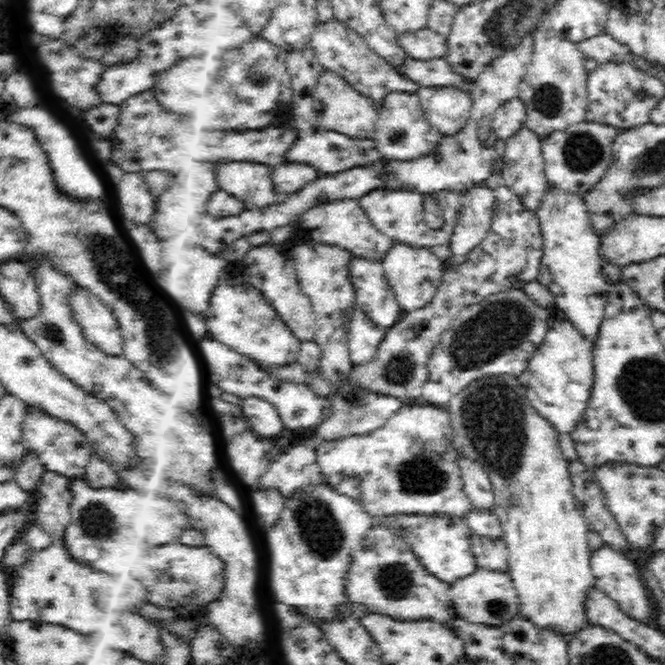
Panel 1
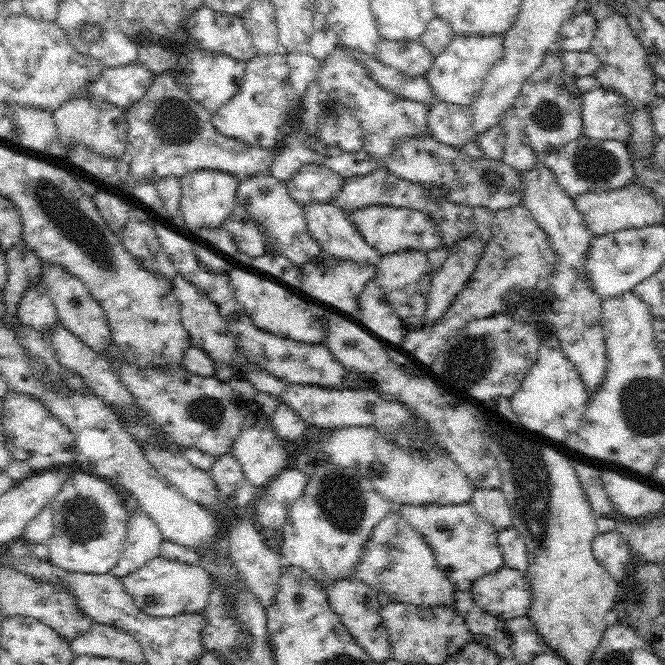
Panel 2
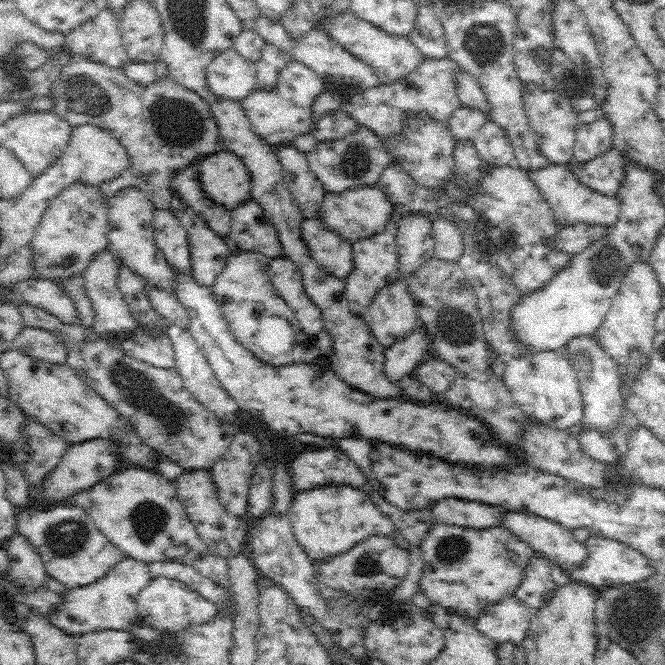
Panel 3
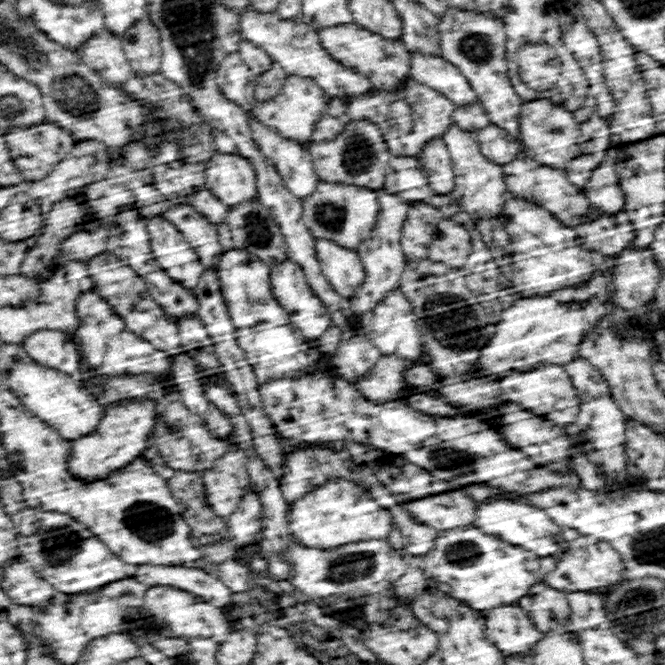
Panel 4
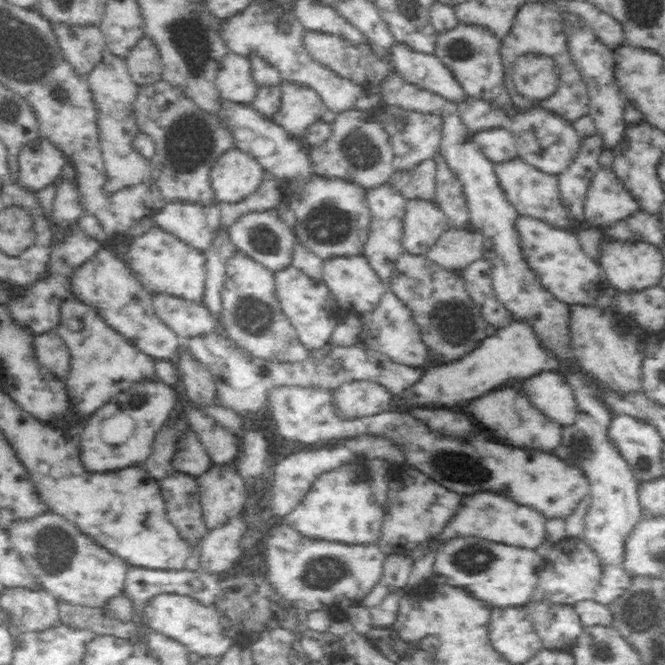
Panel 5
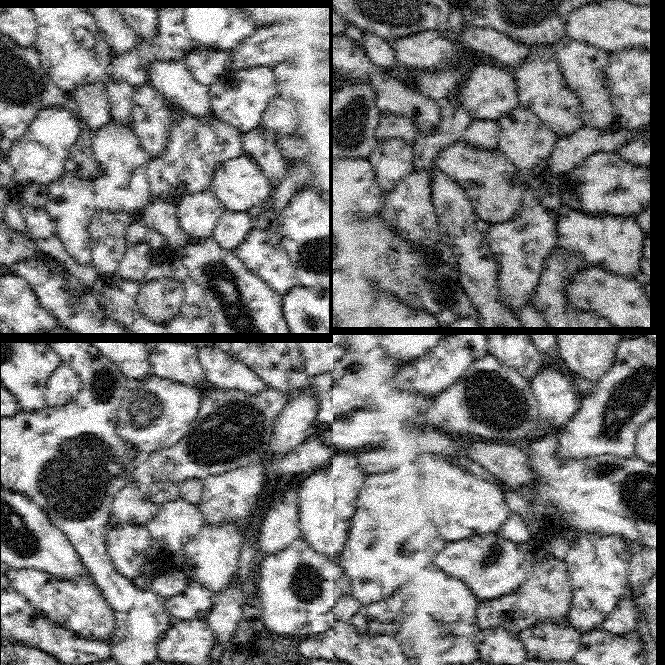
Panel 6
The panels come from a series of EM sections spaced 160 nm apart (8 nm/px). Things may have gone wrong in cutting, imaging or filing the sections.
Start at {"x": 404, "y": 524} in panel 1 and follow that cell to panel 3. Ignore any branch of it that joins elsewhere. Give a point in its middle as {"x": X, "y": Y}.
{"x": 467, "y": 570}

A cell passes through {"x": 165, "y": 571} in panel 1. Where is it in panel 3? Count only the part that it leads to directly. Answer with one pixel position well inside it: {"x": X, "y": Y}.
{"x": 169, "y": 605}

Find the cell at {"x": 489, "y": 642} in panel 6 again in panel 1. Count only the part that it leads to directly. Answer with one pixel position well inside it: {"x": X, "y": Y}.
{"x": 486, "y": 596}

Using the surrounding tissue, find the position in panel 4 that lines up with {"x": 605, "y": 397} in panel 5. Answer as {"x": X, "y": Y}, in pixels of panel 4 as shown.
{"x": 605, "y": 397}

